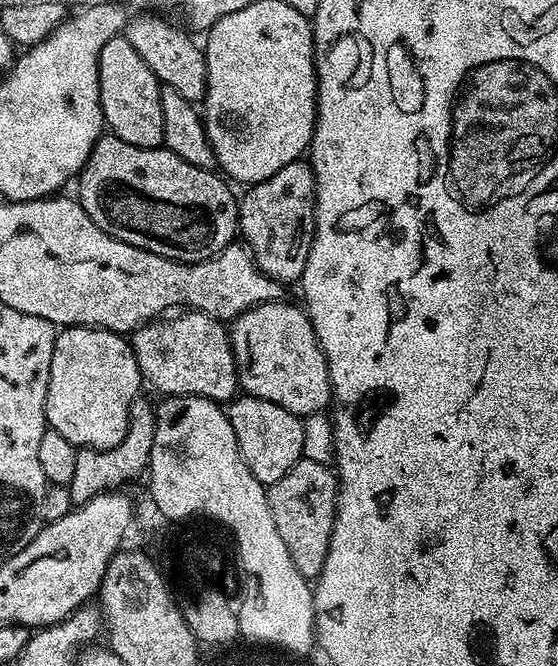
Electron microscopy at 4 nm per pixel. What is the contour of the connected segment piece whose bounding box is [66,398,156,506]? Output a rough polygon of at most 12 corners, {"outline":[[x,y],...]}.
{"outline":[[137,398],[126,438],[81,448],[66,486],[73,505],[145,475],[156,404]]}

